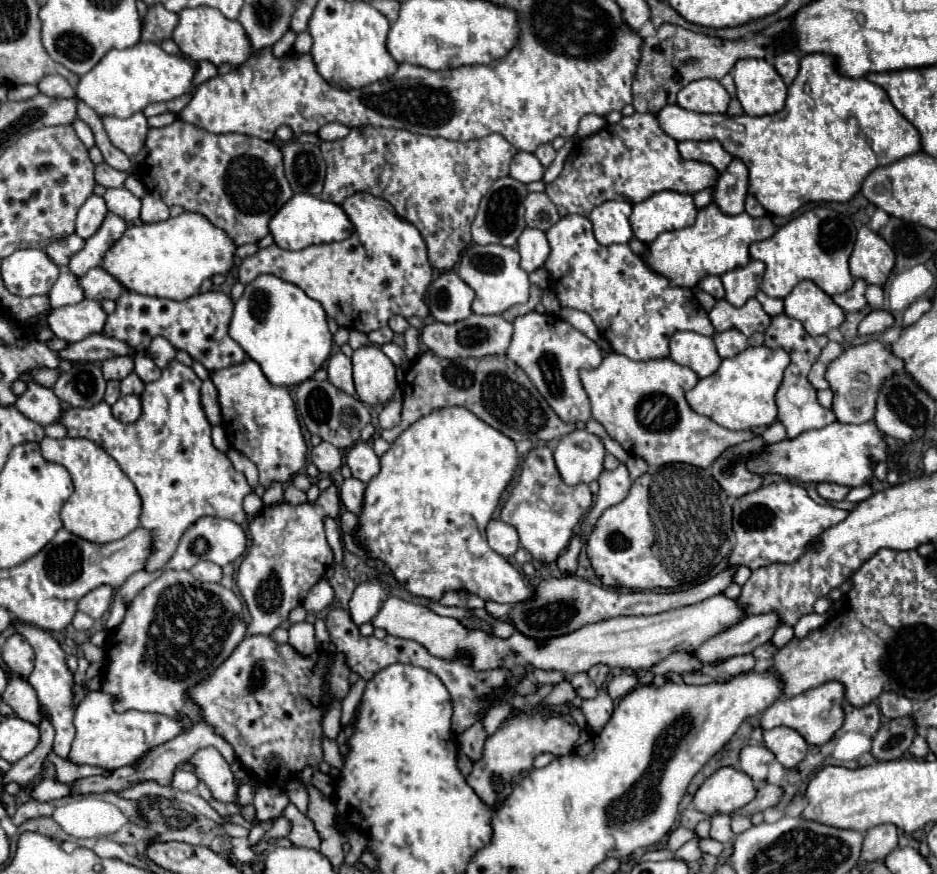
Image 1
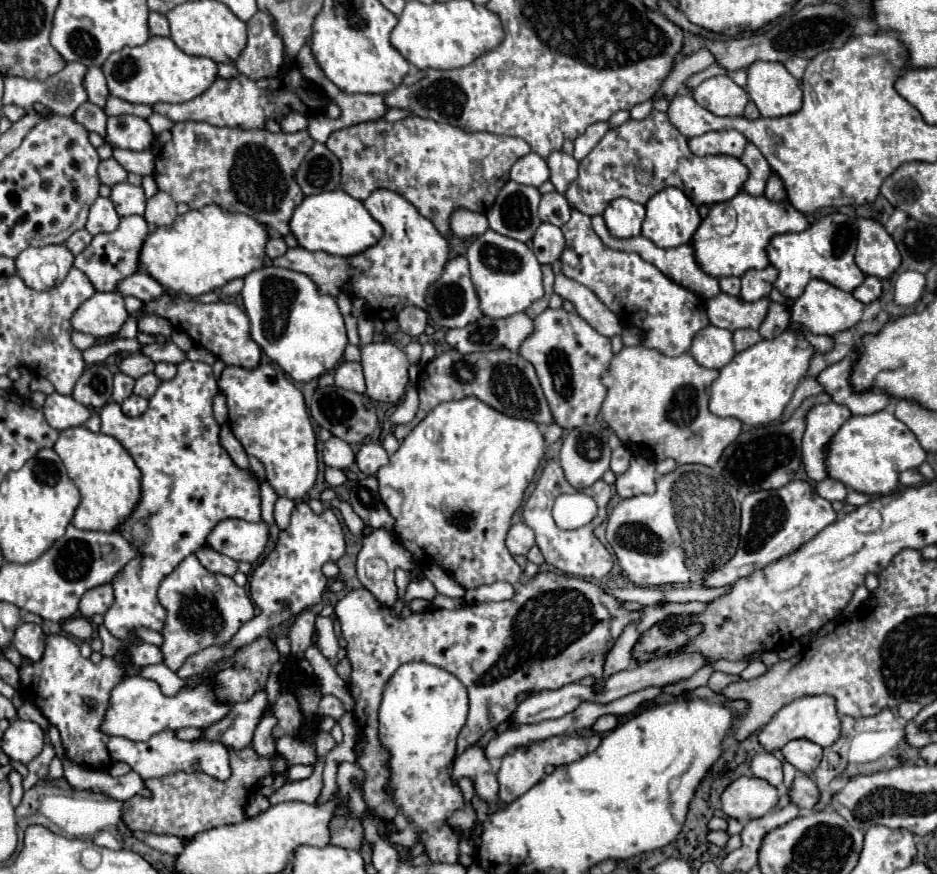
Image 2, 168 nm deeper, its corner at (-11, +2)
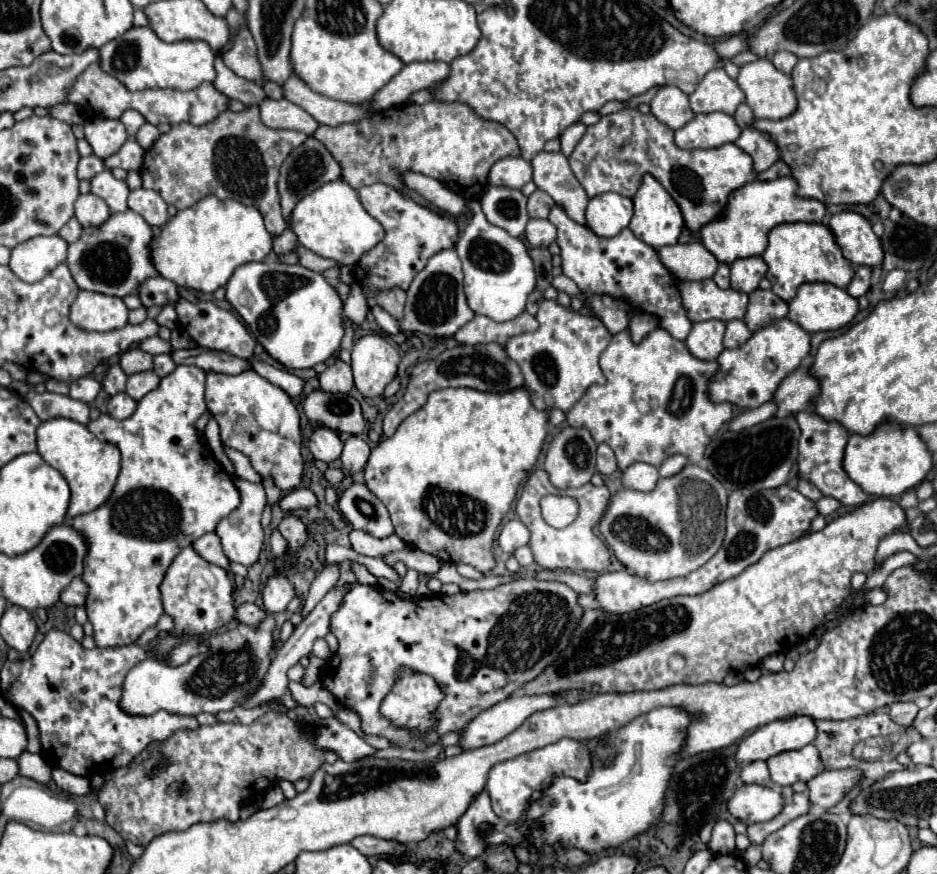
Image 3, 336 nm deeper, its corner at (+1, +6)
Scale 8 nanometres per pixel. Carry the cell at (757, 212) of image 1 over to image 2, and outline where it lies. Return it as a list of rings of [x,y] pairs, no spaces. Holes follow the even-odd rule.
[[[772,174],[772,176],[768,178],[764,196],[766,196],[770,202],[782,202],[782,200],[786,200],[786,190],[784,190],[784,186],[782,186],[782,182],[780,182],[780,178],[778,178],[776,174]]]

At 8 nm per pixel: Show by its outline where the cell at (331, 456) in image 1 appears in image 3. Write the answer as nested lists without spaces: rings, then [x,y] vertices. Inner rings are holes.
[[[320,426],[312,432],[308,448],[310,448],[312,456],[322,462],[338,460],[342,454],[342,442],[340,442],[338,434],[326,426]]]

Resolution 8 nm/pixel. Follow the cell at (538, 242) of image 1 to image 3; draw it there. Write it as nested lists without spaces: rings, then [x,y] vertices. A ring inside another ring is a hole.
[[[530,220],[526,226],[526,238],[532,248],[550,246],[556,240],[556,226],[550,220]]]

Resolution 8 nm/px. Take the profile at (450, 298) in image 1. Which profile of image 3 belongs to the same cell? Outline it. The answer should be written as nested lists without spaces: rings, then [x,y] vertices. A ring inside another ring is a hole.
[[[440,250],[434,254],[426,268],[416,274],[412,280],[410,288],[406,290],[408,300],[404,306],[404,318],[396,320],[392,318],[386,310],[374,306],[374,318],[378,326],[388,332],[388,334],[426,334],[426,336],[436,336],[436,338],[452,338],[456,330],[460,330],[466,322],[474,318],[474,312],[470,310],[466,296],[464,296],[464,284],[462,284],[462,264],[460,258],[454,250]]]

